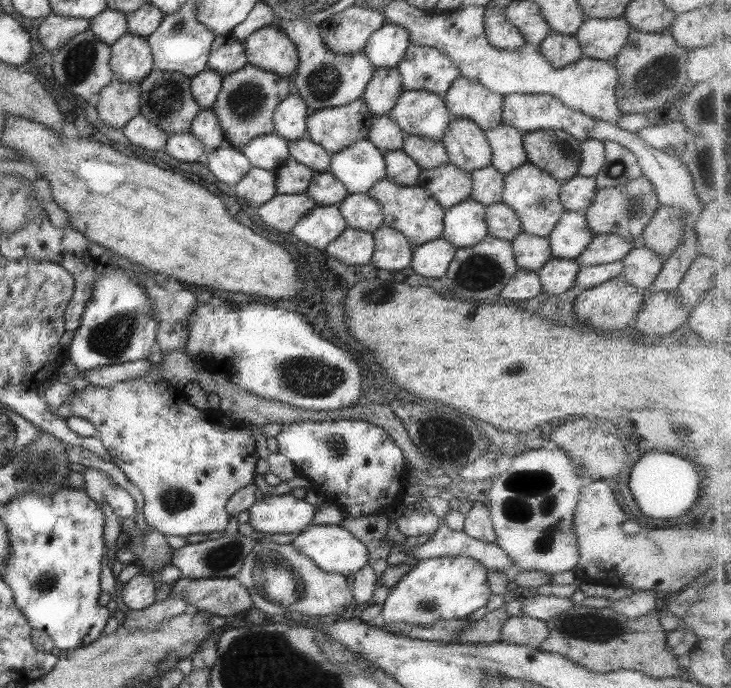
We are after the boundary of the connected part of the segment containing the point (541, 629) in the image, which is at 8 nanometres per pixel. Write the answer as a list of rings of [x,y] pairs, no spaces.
[[[528,616],[509,617],[500,628],[498,642],[517,644],[529,648],[538,648],[538,644],[547,636],[543,620],[535,620]]]

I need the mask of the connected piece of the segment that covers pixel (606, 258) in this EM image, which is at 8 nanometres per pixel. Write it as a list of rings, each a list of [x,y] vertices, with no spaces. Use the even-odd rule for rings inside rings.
[[[616,235],[593,236],[575,261],[581,267],[610,264],[620,261],[632,249],[631,246],[632,242]]]

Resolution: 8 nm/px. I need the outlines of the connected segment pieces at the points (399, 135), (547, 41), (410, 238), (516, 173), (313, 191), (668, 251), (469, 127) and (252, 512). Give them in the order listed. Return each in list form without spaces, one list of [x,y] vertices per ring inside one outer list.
[[[387,115],[374,116],[368,128],[367,140],[383,153],[386,151],[401,151],[406,136],[394,120]]]
[[[552,32],[537,46],[539,54],[553,68],[561,68],[577,62],[582,56],[581,49],[573,35]]]
[[[385,178],[366,192],[381,208],[383,226],[397,230],[411,248],[441,238],[444,210],[422,186],[403,186]]]
[[[527,162],[502,175],[502,183],[500,203],[515,212],[520,223],[520,231],[540,238],[548,238],[564,212],[558,198],[561,183],[544,170]]]
[[[329,172],[327,173],[314,173],[307,185],[307,196],[317,207],[337,206],[341,203],[348,192],[345,187]]]
[[[659,206],[653,219],[643,230],[643,246],[663,258],[671,255],[679,245],[681,212]]]
[[[467,117],[451,118],[442,138],[448,162],[466,172],[490,164],[491,151],[484,131]]]
[[[289,493],[255,500],[247,509],[249,526],[264,534],[301,532],[311,523],[313,505]]]

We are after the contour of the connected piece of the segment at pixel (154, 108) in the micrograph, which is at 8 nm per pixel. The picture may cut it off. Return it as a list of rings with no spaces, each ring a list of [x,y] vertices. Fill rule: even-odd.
[[[155,68],[139,82],[139,106],[141,116],[168,135],[190,130],[191,121],[200,111],[190,91],[190,79],[179,72],[160,71]]]

